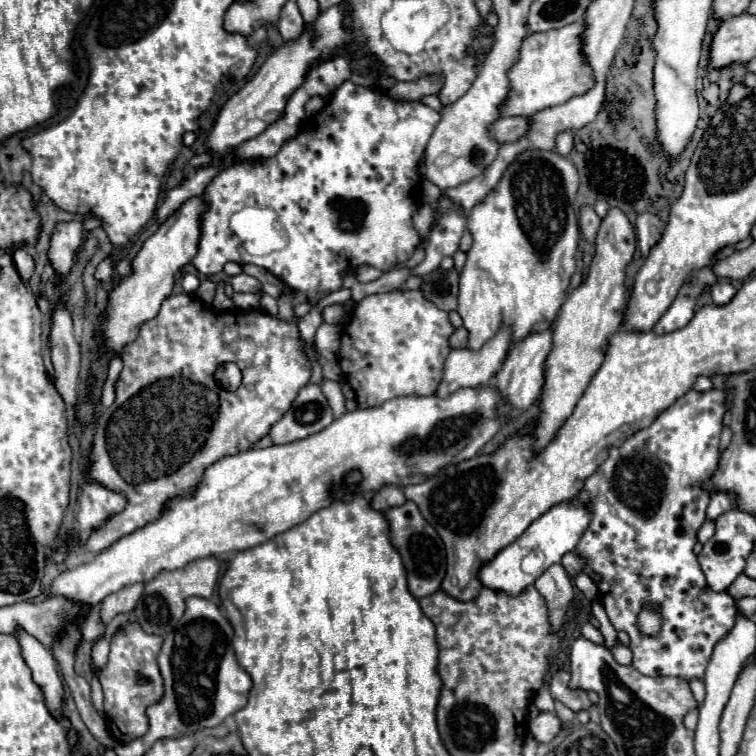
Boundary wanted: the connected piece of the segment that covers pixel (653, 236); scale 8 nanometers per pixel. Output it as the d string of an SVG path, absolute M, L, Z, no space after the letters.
M645 212L645 214L639 214L639 216L637 216L635 230L637 230L637 244L639 244L639 250L641 250L643 256L647 256L649 250L657 244L659 236L661 236L663 222L661 222L659 216Z

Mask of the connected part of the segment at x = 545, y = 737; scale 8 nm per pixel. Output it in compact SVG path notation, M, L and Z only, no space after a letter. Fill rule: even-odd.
M541 712L535 720L531 720L529 730L537 738L537 742L547 744L547 742L551 742L559 734L561 720L553 712Z

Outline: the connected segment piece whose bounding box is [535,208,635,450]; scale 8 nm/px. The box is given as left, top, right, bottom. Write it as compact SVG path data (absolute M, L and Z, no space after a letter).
M609 208L597 232L597 254L591 262L587 278L563 302L553 330L553 350L547 358L547 376L541 392L541 408L535 426L535 450L545 448L559 426L571 416L579 396L585 392L591 376L603 362L607 338L623 326L623 310L627 300L625 268L635 254L635 232L619 208Z

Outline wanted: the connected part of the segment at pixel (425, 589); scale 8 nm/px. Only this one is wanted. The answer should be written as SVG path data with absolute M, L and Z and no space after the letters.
M407 500L403 506L393 506L385 512L389 524L391 524L391 542L401 552L403 564L407 568L409 578L409 590L415 598L431 596L439 590L441 580L445 576L445 546L435 532L435 528L421 516L415 502Z

